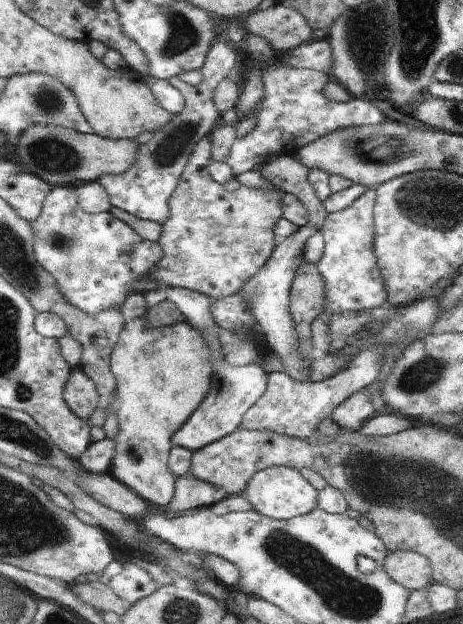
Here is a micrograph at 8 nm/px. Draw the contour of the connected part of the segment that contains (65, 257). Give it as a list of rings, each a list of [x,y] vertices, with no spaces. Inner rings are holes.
[[[76,185],[51,187],[49,195],[44,199],[40,216],[31,222],[31,226],[34,228],[34,251],[39,265],[56,279],[68,302],[91,315],[114,305],[122,306],[126,296],[132,294],[131,288],[138,281],[143,281],[144,277],[151,277],[151,270],[158,268],[163,257],[158,242],[143,239],[111,212],[86,213],[78,205]]]

